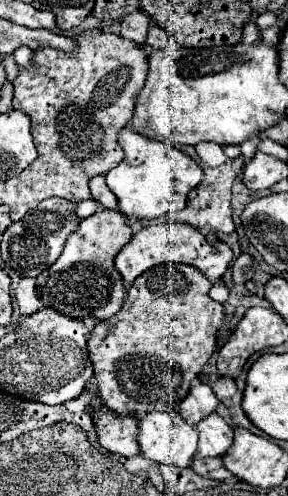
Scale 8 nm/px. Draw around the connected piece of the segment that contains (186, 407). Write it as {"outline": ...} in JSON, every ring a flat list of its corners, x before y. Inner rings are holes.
{"outline":[[195,384,187,398,181,400,179,404,179,414,189,426,195,426,201,418,207,418,207,414,213,414,215,408,219,406,219,400,211,386,207,384]]}

